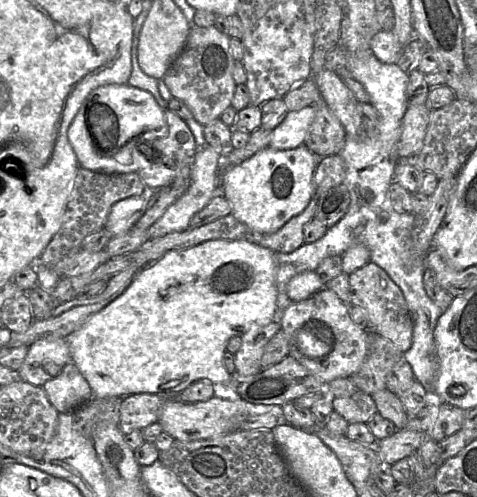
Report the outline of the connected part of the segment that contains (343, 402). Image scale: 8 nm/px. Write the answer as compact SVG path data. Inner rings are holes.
M361 390L349 397L333 398L332 406L348 423L367 423L377 413L373 397Z

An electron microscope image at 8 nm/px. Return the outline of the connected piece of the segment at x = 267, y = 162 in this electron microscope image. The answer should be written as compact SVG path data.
M304 144L289 150L268 146L221 172L222 193L239 221L256 231L274 233L301 213L314 197L313 178L317 165L318 157Z

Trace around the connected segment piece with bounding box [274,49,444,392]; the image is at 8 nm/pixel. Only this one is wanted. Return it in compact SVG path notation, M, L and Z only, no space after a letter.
M371 49L348 54L346 70L363 85L370 97L370 103L380 115L380 120L372 132L366 132L362 122L362 130L358 136L349 136L346 133L345 145L339 153L346 165L346 176L342 183L347 186L351 198L345 216L328 228L319 240L309 244L304 243L289 253L275 252L277 316L279 317L274 318L274 321L280 323L281 315L292 302L287 293L287 284L292 277L305 271L315 271L326 257L342 256L351 246L363 244L370 251L370 262L384 269L404 294L413 319L412 345L404 352L404 357L410 363L415 379L431 392L438 370L434 331L444 311L430 299L424 288L425 257L416 252L411 240L411 230L416 215L394 211L388 190L394 180L397 144L410 101L409 75L399 64L382 63Z

